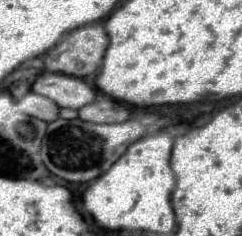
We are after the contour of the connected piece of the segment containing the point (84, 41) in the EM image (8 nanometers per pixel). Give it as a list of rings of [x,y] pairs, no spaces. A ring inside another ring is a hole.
[[[101,22],[77,28],[43,56],[45,70],[89,78],[101,68],[107,44],[109,38]]]

